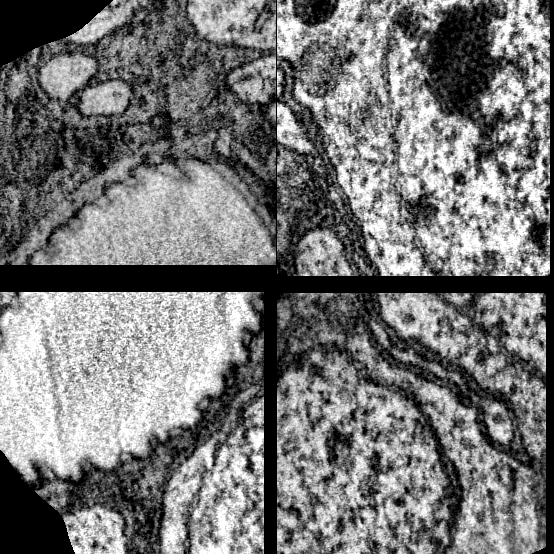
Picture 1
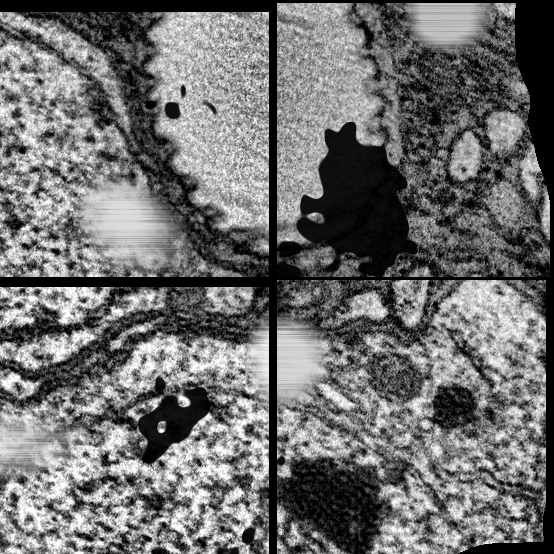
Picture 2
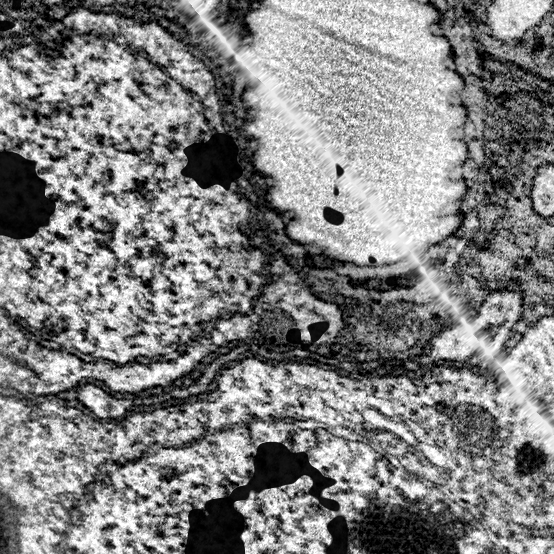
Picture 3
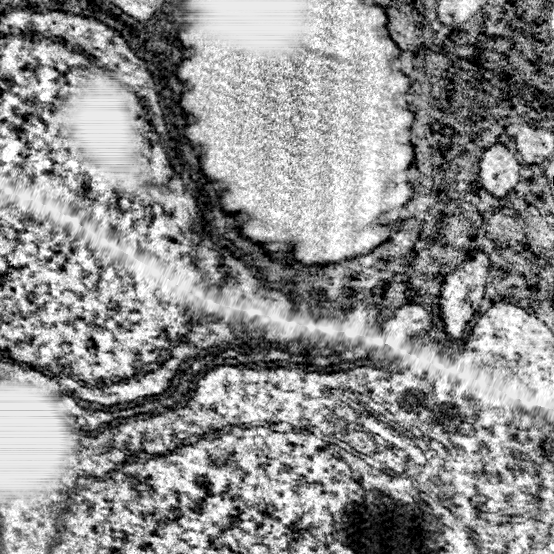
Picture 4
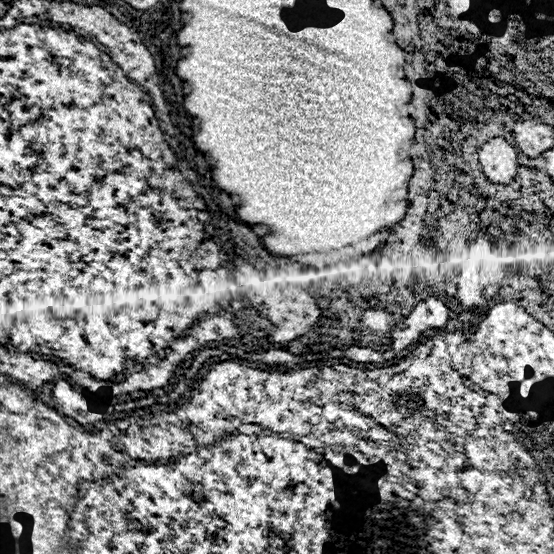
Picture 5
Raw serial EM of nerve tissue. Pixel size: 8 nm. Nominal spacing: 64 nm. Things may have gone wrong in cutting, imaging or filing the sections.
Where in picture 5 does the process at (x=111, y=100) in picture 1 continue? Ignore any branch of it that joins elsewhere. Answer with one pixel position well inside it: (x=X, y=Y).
(x=498, y=157)

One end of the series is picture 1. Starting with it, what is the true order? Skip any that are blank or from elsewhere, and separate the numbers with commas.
1, 2, 3, 4, 5

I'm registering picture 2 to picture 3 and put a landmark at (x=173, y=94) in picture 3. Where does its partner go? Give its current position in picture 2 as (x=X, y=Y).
(x=73, y=72)

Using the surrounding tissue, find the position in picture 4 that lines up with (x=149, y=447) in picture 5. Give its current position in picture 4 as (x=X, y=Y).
(x=155, y=444)

